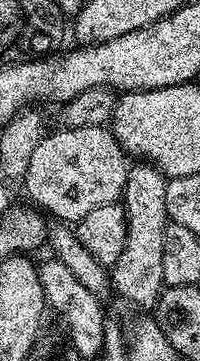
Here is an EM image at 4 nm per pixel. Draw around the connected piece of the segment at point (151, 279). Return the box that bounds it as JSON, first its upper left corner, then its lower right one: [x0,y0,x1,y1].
[108,162,166,310]

